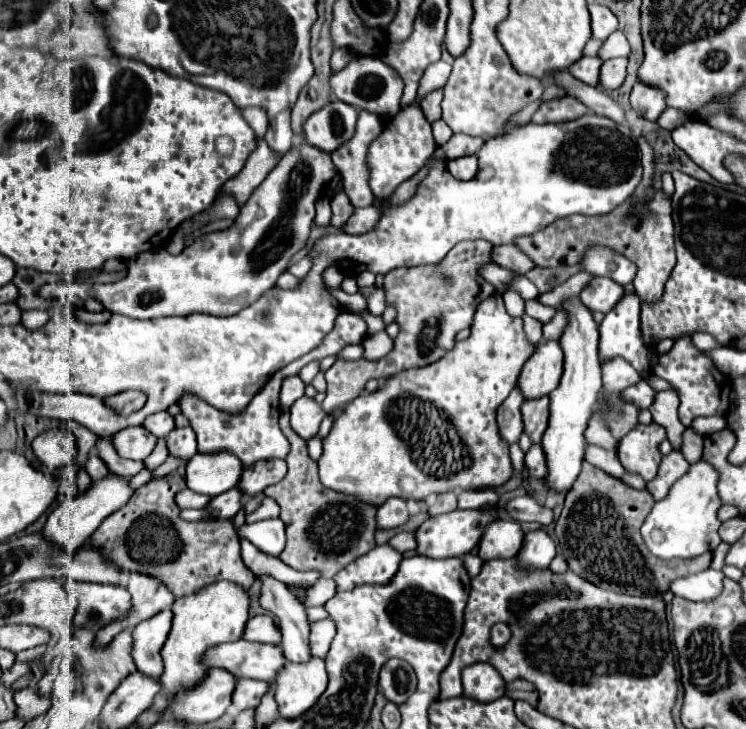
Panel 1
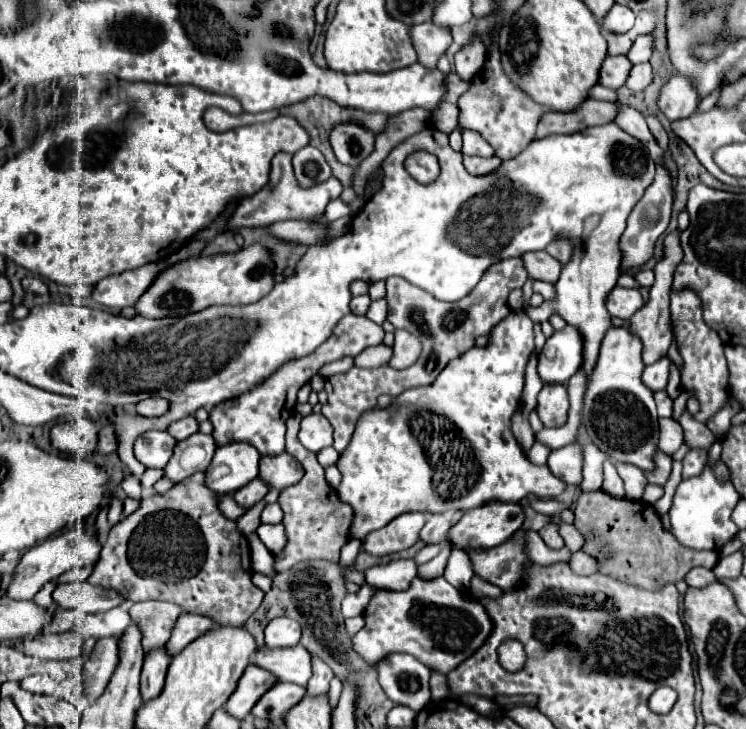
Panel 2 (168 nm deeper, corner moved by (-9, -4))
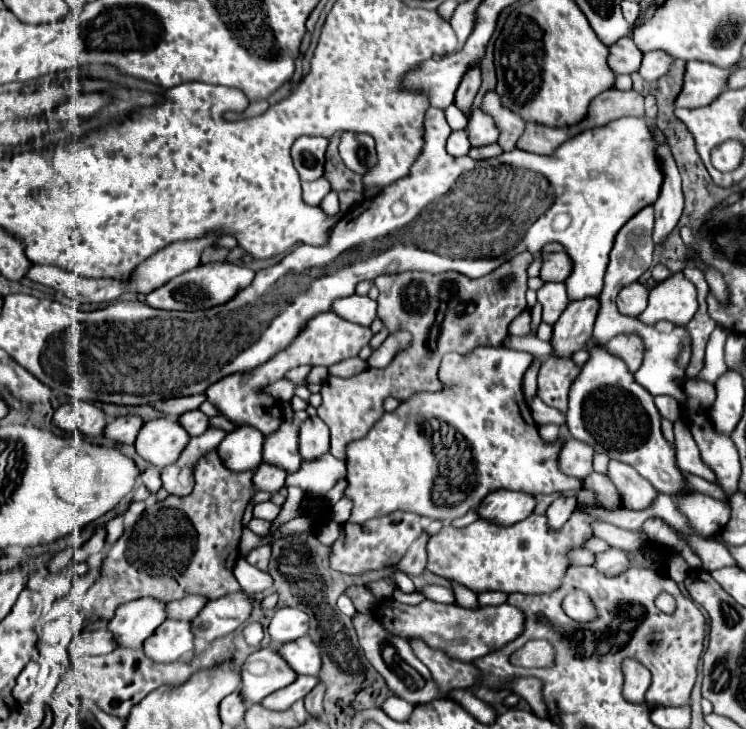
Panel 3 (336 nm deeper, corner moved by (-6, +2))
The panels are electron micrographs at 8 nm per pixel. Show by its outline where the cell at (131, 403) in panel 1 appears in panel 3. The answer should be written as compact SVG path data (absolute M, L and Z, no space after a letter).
M200 394L200 396L182 396L182 398L168 398L168 400L154 402L154 408L160 410L168 418L178 418L180 414L184 414L188 410L196 410L204 400L206 400L204 394Z

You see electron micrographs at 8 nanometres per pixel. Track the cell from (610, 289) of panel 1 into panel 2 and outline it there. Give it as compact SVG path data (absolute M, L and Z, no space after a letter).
M615 286L613 292L607 298L607 310L613 318L621 318L621 320L629 320L639 308L643 308L643 298L639 290L631 290L631 288L621 288Z

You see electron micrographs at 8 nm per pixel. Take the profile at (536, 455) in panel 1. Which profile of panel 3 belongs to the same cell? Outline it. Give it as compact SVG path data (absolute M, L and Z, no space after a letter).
M568 436L558 454L558 466L564 474L574 478L586 478L592 472L594 450L572 436Z

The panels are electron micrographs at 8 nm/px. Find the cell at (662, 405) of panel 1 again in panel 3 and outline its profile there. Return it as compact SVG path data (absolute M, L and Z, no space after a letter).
M716 328L708 340L706 346L706 360L704 360L704 368L700 370L700 374L696 376L696 380L703 380L715 384L718 378L728 370L726 362L724 362L724 342L726 336L730 332L726 328Z

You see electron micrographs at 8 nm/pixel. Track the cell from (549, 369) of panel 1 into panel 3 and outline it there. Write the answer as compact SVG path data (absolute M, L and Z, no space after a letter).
M584 298L570 302L554 324L554 334L550 346L556 358L572 358L576 352L586 348L586 342L592 338L592 326L598 314L600 302L594 298Z

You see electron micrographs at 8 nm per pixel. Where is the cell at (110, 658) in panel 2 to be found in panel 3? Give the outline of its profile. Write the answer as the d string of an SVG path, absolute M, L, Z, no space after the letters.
M140 598L118 608L108 622L108 630L116 630L116 644L120 648L140 648L142 642L166 620L164 602L156 598Z

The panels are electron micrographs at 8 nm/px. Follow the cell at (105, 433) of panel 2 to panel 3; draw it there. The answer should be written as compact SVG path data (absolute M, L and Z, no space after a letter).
M122 416L114 418L104 428L104 438L114 440L118 444L134 444L138 430L142 428L142 420L138 416Z

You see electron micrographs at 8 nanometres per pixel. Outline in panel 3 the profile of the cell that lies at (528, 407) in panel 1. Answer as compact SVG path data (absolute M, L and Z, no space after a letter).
M550 356L544 360L540 374L538 374L538 398L558 412L566 414L568 410L568 390L580 368L572 360L560 360Z

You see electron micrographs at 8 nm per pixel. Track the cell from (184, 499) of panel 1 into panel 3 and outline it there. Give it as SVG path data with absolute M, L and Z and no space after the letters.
M262 502L262 504L254 504L254 516L256 518L262 518L262 520L274 520L280 512L280 506L276 506L274 502Z

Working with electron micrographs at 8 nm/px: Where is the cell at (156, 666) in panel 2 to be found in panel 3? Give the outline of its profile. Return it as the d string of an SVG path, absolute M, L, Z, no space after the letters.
M166 620L162 622L142 646L144 654L152 662L170 664L178 658L186 658L194 652L194 636L190 632L190 622Z

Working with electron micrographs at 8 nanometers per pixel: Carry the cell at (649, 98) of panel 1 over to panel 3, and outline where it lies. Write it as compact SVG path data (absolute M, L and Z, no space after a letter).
M686 62L684 84L674 100L676 108L698 108L710 104L724 88L730 70L706 62Z

